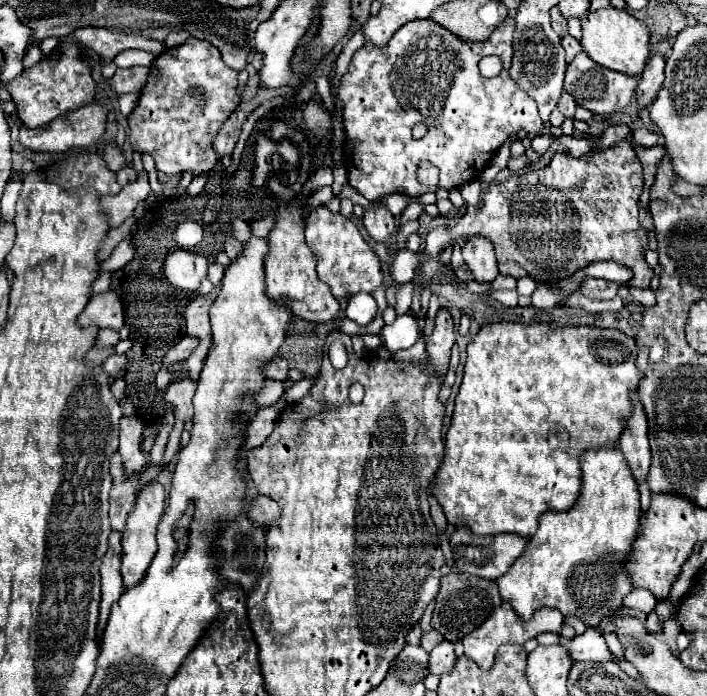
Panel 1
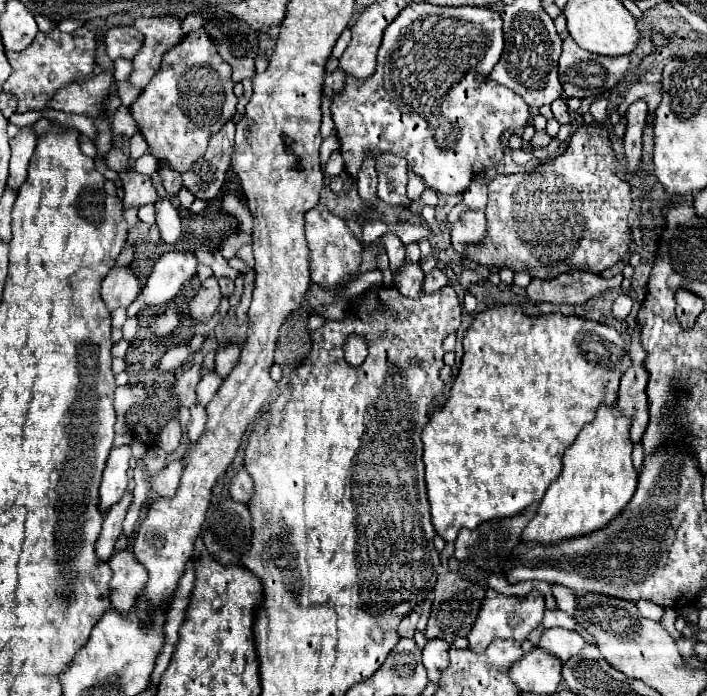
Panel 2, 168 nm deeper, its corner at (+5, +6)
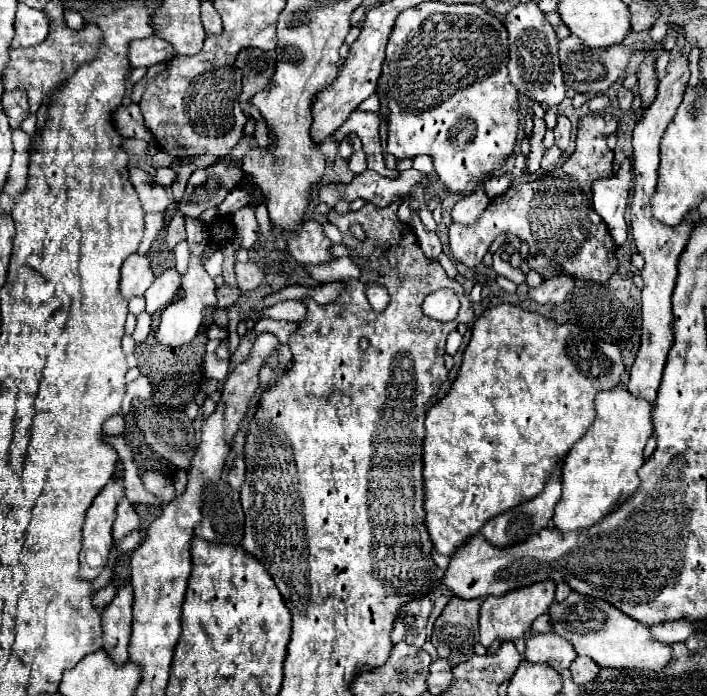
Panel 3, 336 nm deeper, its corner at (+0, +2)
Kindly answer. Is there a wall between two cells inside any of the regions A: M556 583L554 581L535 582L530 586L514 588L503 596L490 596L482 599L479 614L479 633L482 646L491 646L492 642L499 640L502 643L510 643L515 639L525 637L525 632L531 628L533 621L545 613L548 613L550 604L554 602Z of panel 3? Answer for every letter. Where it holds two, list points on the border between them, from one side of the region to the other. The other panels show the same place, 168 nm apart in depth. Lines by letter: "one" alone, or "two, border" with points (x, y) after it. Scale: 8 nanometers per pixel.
A: one

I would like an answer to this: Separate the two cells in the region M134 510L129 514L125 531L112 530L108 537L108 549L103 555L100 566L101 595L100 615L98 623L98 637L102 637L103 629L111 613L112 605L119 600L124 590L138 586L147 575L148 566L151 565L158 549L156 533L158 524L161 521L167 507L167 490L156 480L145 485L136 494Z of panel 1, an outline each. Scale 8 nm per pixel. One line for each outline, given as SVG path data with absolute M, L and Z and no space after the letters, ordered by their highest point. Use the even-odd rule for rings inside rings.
M156 480L145 485L136 495L134 510L129 514L125 531L122 533L120 571L125 589L138 586L147 575L148 566L151 565L158 549L156 540L158 524L167 507L167 490Z
M112 530L108 537L108 549L103 555L100 566L101 595L98 637L102 637L103 629L111 613L112 605L119 600L125 586L121 577L122 532Z

